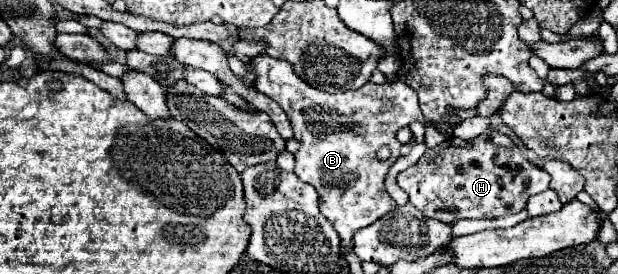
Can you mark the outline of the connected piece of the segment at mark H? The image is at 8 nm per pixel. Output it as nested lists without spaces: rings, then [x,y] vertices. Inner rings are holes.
[[[492,129],[472,141],[454,137],[442,145],[436,145],[434,149],[428,149],[416,165],[398,175],[398,185],[408,193],[410,203],[428,217],[444,223],[452,223],[456,219],[496,219],[506,213],[518,213],[522,209],[520,199],[524,197],[528,203],[528,197],[546,191],[548,183],[550,177],[546,171],[532,165],[506,135]]]

